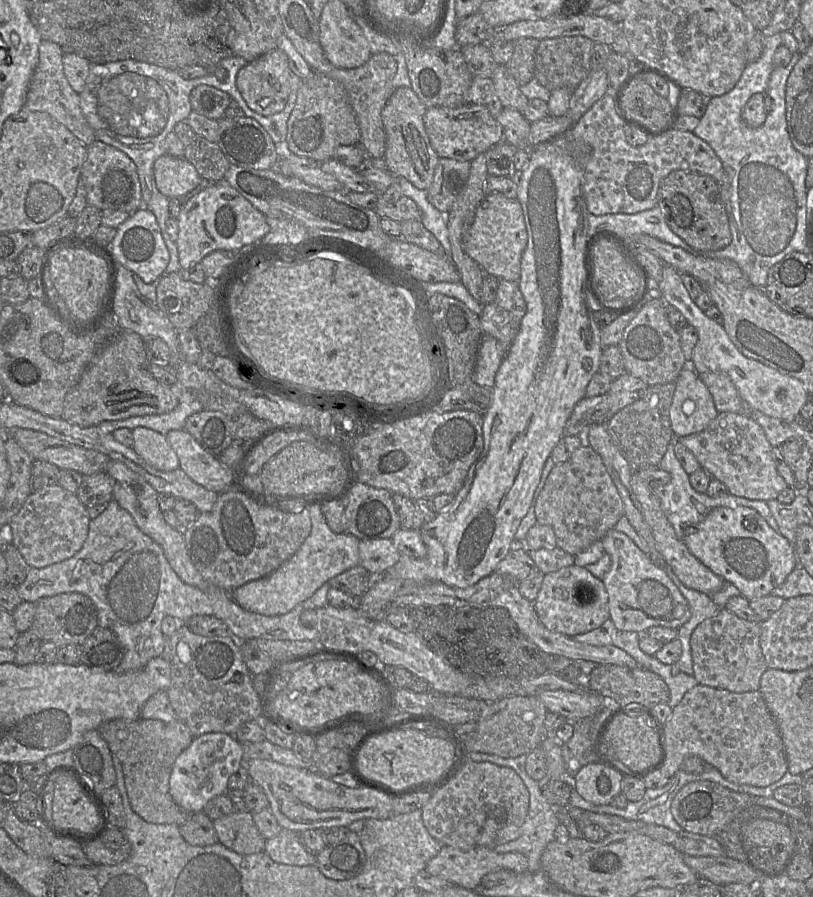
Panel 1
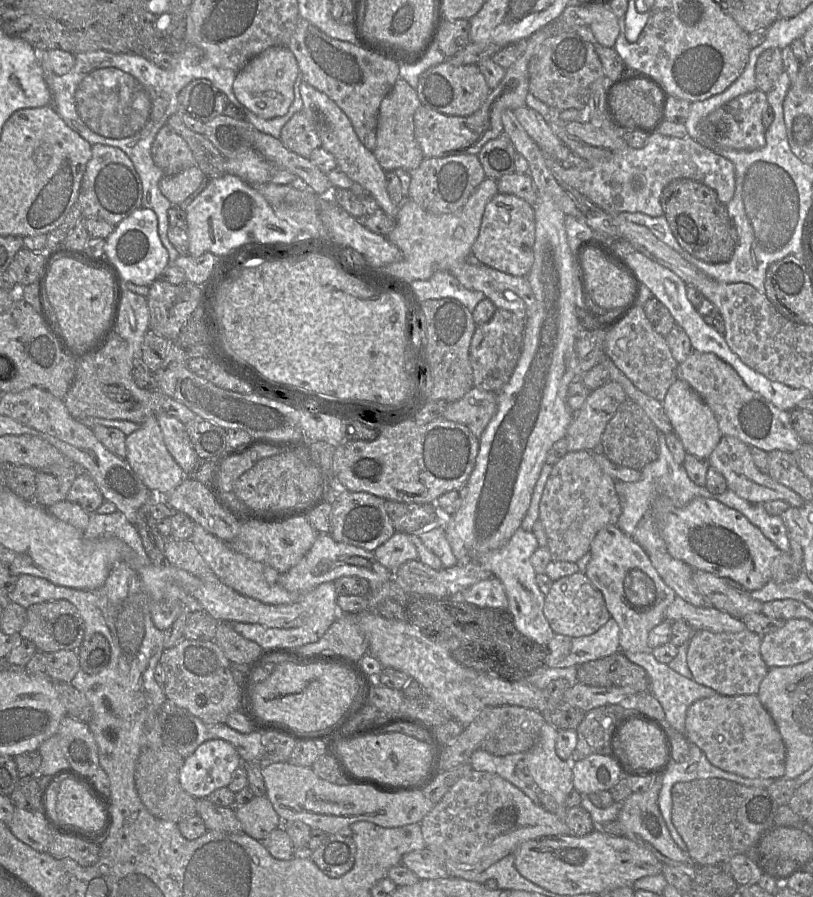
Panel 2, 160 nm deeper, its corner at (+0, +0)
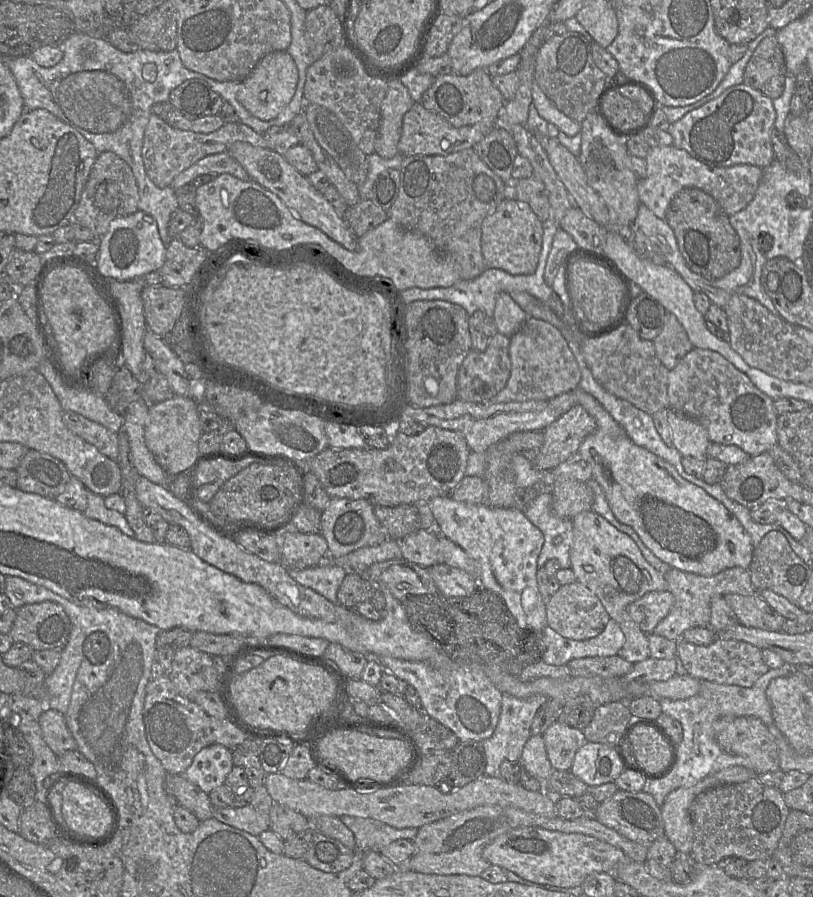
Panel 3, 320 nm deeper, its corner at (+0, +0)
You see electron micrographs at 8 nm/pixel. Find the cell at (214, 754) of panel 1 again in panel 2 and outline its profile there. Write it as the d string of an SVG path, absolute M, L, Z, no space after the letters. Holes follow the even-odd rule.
M207 740L185 758L179 783L195 799L204 799L215 790L228 787L233 773L241 765L238 752L229 742Z

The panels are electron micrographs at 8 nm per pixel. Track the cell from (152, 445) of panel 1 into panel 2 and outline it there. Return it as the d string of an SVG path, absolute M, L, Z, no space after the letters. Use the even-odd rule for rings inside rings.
M150 416L140 428L126 436L126 461L146 487L156 495L168 495L189 476L169 453L157 416Z

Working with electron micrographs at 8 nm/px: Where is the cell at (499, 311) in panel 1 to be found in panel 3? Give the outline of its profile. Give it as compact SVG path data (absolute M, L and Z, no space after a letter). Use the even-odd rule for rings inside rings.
M496 332L484 351L470 350L458 370L458 399L473 403L487 402L506 386L511 372L509 345L510 337Z

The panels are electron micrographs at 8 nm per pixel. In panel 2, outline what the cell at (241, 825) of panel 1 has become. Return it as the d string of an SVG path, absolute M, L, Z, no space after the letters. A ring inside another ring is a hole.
M207 798L197 799L197 814L202 818L208 830L226 833L243 833L236 817L234 807L221 807L211 803Z

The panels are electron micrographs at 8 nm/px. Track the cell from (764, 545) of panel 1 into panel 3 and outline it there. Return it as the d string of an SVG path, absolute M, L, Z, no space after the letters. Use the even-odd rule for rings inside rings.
M577 387L570 391L596 422L595 431L581 443L578 452L591 465L592 477L602 488L619 522L632 527L644 545L664 564L702 576L713 576L724 569L748 569L754 546L742 524L720 501L680 476L674 466L642 448L629 438L623 427L593 396Z

